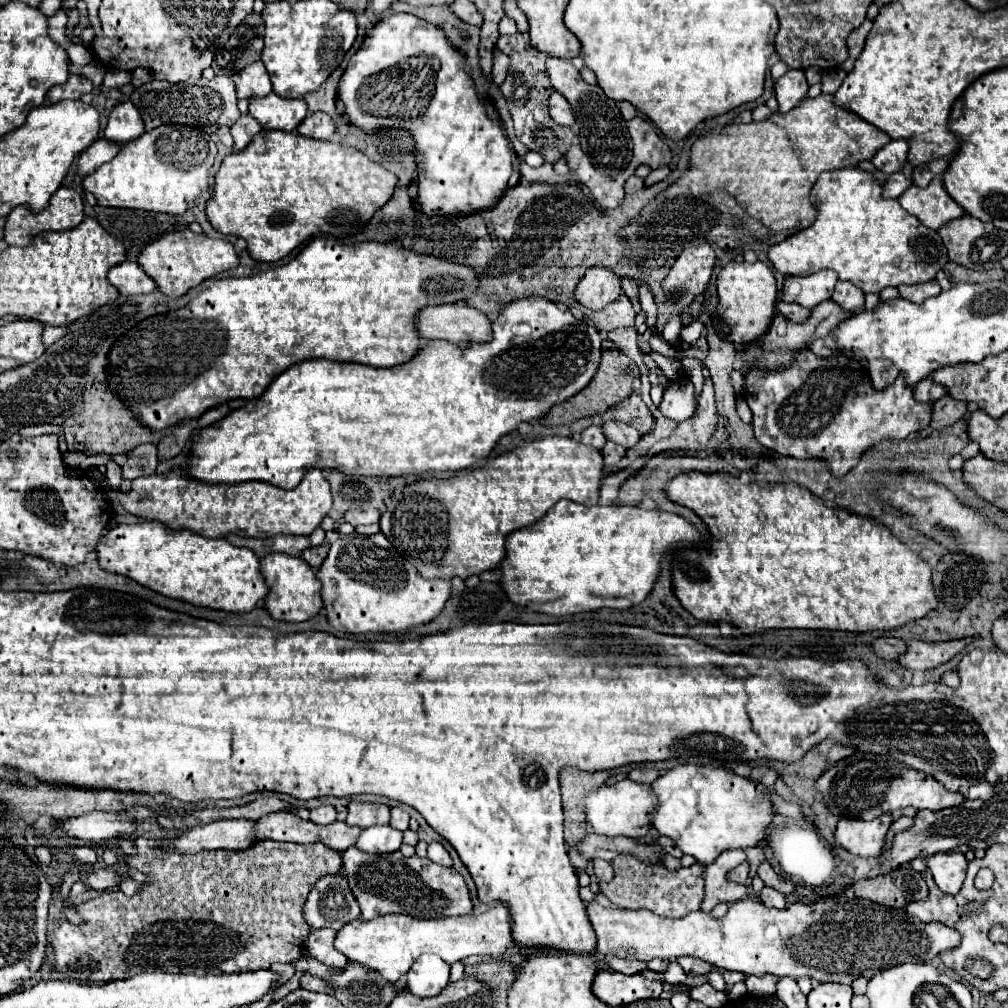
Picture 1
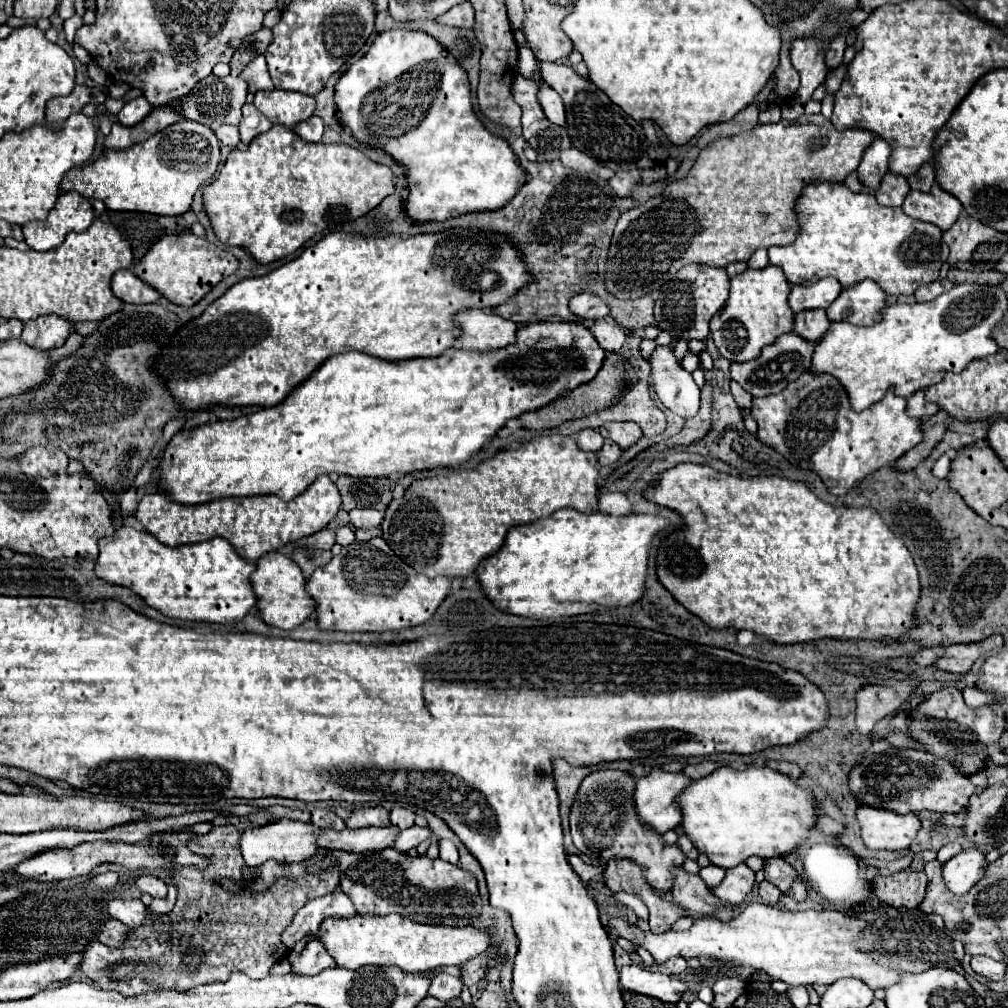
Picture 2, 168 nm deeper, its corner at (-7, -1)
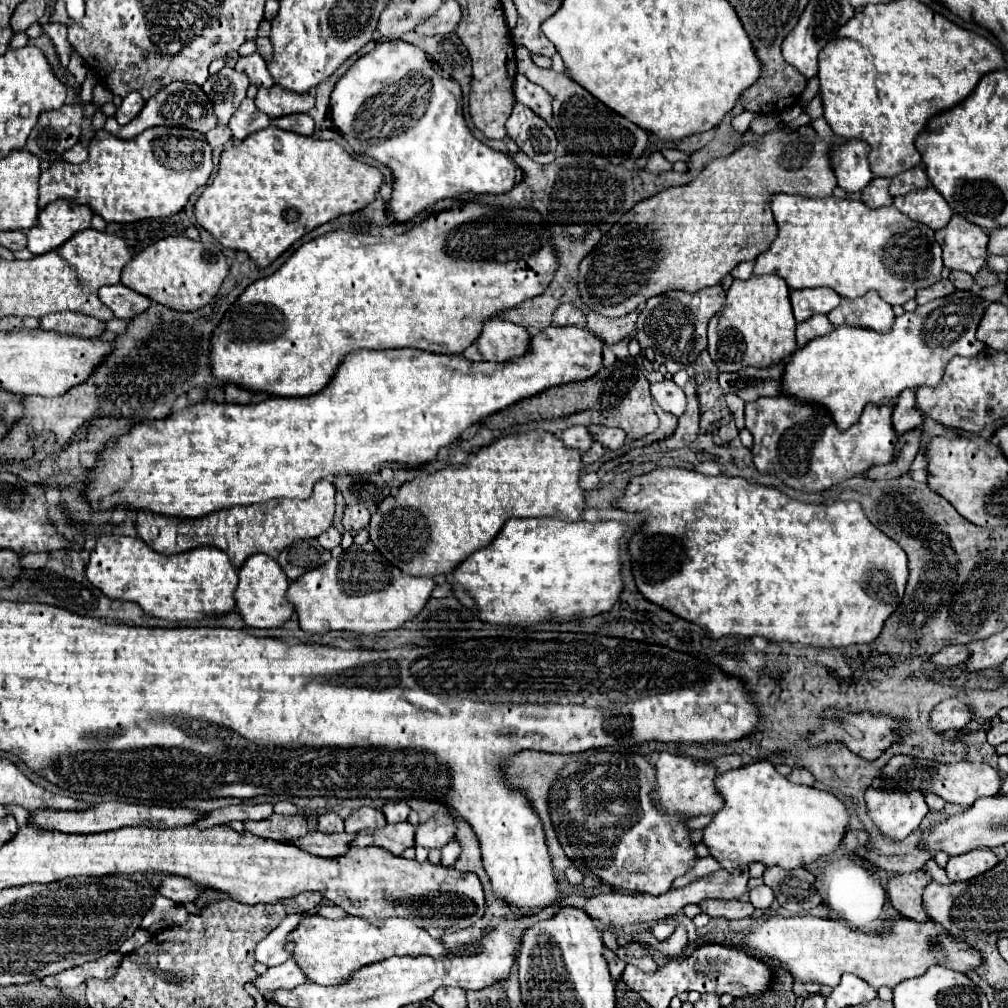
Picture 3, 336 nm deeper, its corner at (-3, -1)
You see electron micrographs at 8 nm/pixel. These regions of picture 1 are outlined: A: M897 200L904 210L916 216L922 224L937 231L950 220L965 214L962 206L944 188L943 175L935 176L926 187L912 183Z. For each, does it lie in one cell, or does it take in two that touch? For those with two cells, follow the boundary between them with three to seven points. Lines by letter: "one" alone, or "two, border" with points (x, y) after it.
A: one

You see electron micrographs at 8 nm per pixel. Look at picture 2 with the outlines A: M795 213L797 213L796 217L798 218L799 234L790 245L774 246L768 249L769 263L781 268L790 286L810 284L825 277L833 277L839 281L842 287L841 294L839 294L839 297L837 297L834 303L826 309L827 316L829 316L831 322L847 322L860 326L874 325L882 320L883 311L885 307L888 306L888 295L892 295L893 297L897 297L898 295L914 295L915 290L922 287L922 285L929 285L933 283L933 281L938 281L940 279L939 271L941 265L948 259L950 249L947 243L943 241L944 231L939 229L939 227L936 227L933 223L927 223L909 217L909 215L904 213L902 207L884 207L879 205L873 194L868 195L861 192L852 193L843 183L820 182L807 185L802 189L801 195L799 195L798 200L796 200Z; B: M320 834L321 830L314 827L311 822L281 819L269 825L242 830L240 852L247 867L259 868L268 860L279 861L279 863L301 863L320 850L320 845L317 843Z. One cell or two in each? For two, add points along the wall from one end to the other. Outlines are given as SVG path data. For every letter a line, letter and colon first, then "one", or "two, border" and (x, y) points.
A: two, border (842, 289), (852, 286), (860, 280), (872, 279), (887, 295)
B: one

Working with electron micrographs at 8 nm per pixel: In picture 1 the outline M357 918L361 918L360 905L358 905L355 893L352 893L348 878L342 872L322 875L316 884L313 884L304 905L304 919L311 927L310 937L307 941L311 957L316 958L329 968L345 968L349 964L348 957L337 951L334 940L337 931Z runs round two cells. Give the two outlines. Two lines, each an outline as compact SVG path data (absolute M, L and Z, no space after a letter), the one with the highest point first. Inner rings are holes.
M325 873L313 884L304 905L304 919L311 929L333 928L339 931L345 924L361 918L360 905L352 893L348 878L343 873Z
M333 928L311 929L307 946L312 958L316 958L329 968L345 968L349 964L348 957L337 951L334 940L337 930Z

